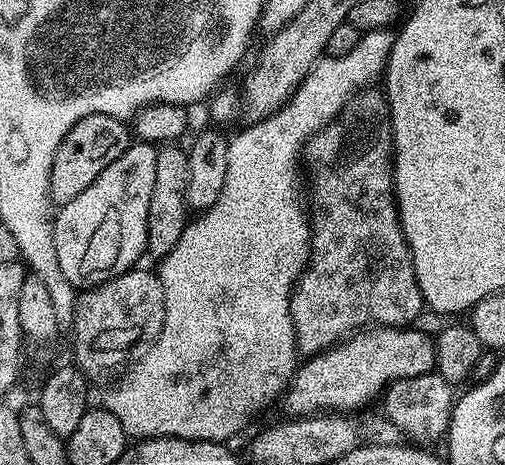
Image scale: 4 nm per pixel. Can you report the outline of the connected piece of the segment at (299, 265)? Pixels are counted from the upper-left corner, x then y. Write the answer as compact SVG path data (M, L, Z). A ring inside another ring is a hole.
M383 26L364 32L359 45L355 45L347 57L317 60L288 103L255 125L257 140L253 143L253 159L241 163L237 203L216 203L200 212L194 223L193 220L186 222L179 245L160 260L165 284L165 324L156 341L148 344L146 355L124 372L126 375L106 393L103 403L104 410L119 417L119 425L123 425L126 436L137 441L229 441L232 435L239 434L248 425L249 419L284 396L299 366L297 334L289 315L289 297L293 294L294 284L309 266L311 254L310 212L303 202L303 148L316 131L340 115L352 96L372 84L369 82L373 75L380 76L384 72L395 38L394 32L389 30L388 26Z

